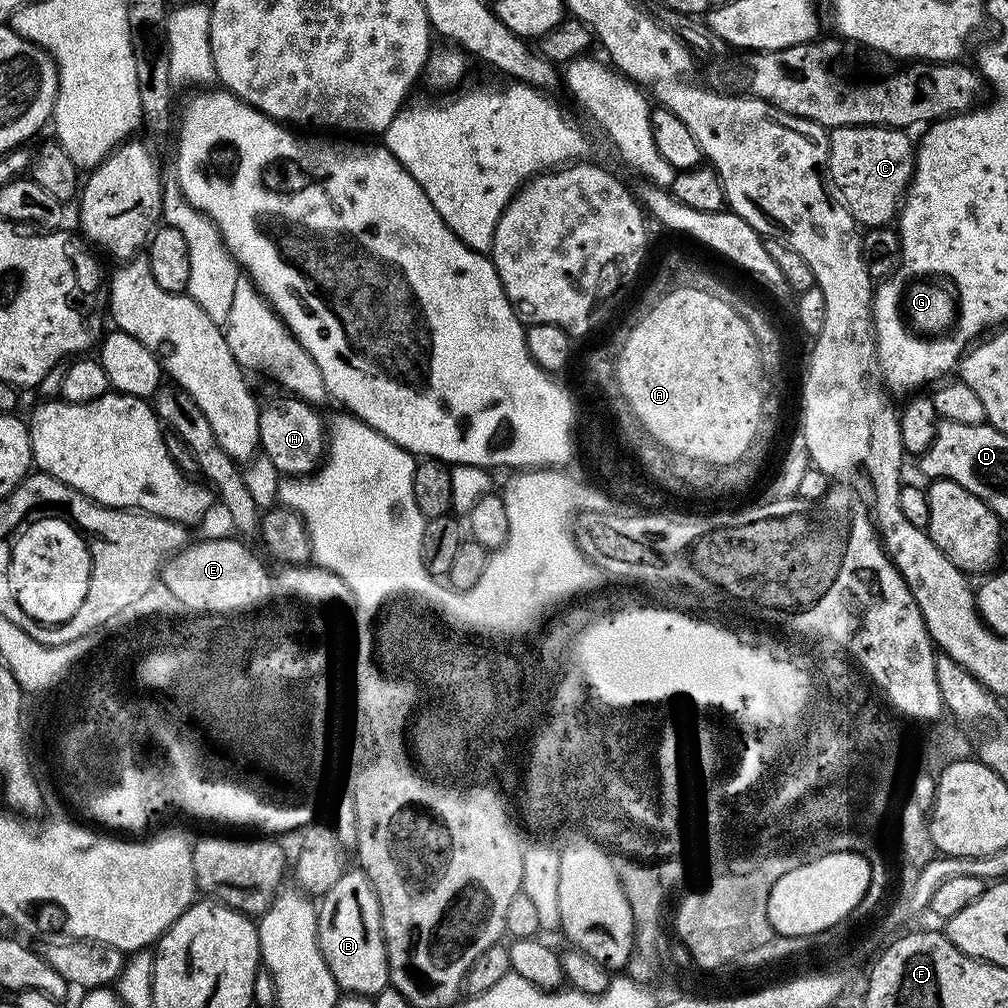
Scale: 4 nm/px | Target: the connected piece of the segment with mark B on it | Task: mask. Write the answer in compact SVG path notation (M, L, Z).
M346 870L319 901L318 946L341 993L375 997L389 987L388 955L382 930L382 910L372 880L362 870Z

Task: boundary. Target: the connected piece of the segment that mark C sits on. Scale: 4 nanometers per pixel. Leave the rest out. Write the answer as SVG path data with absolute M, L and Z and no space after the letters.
M834 128L828 137L828 169L857 225L882 228L897 219L912 182L914 140L899 128Z

